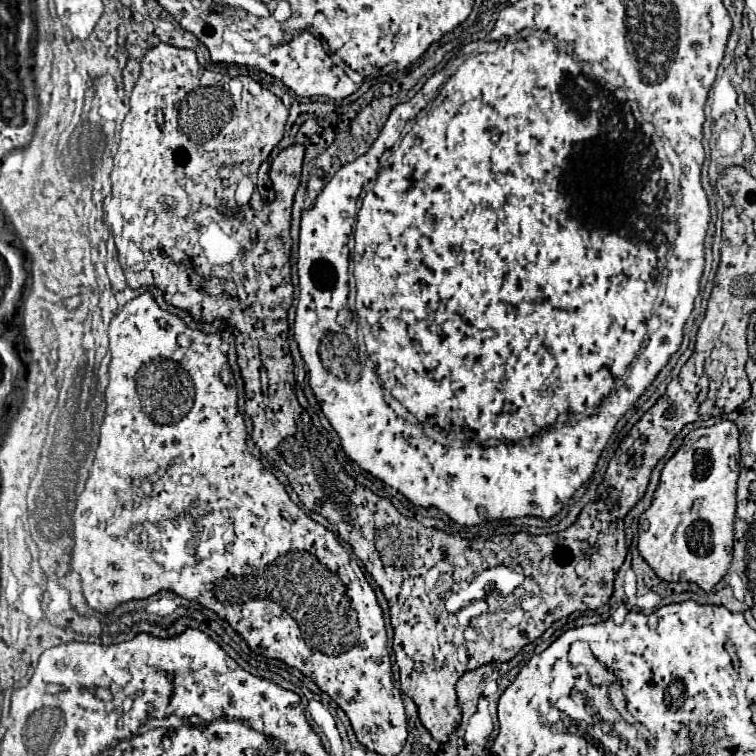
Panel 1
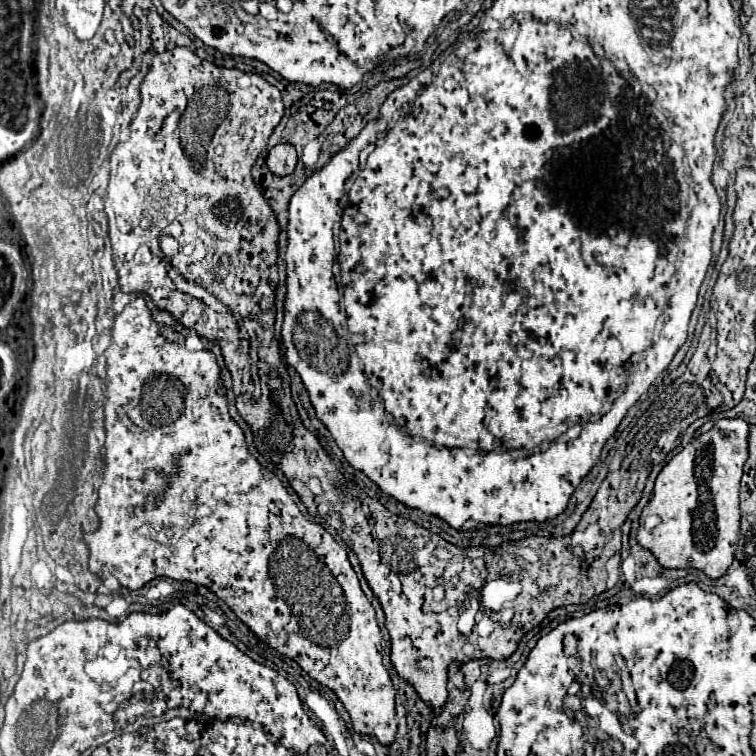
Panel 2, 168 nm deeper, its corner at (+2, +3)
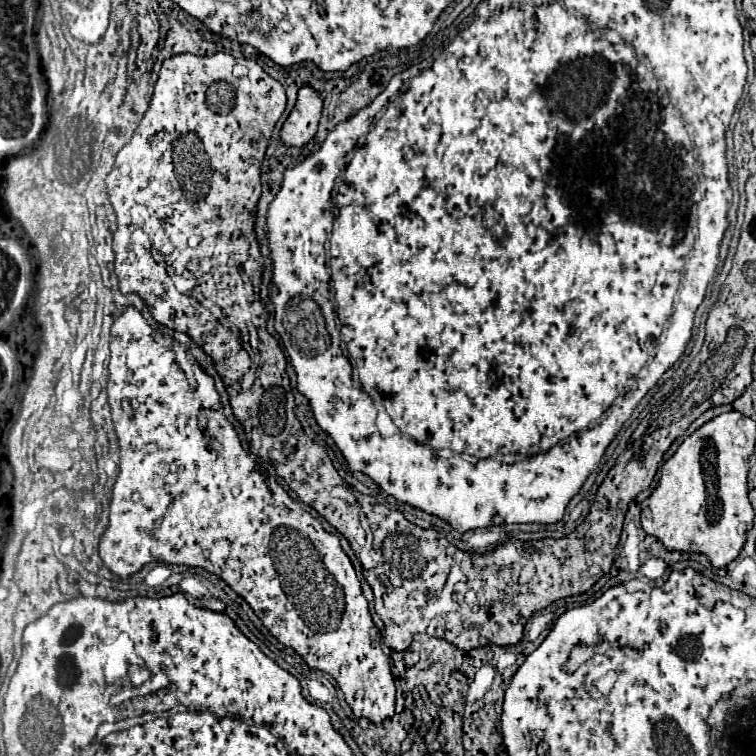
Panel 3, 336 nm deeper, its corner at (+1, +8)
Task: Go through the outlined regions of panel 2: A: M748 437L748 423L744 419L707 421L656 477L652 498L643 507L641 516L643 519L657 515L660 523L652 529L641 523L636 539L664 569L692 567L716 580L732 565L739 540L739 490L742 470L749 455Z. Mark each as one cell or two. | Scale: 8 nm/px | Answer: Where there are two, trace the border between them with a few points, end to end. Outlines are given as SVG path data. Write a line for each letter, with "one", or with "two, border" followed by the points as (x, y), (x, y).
A: one

